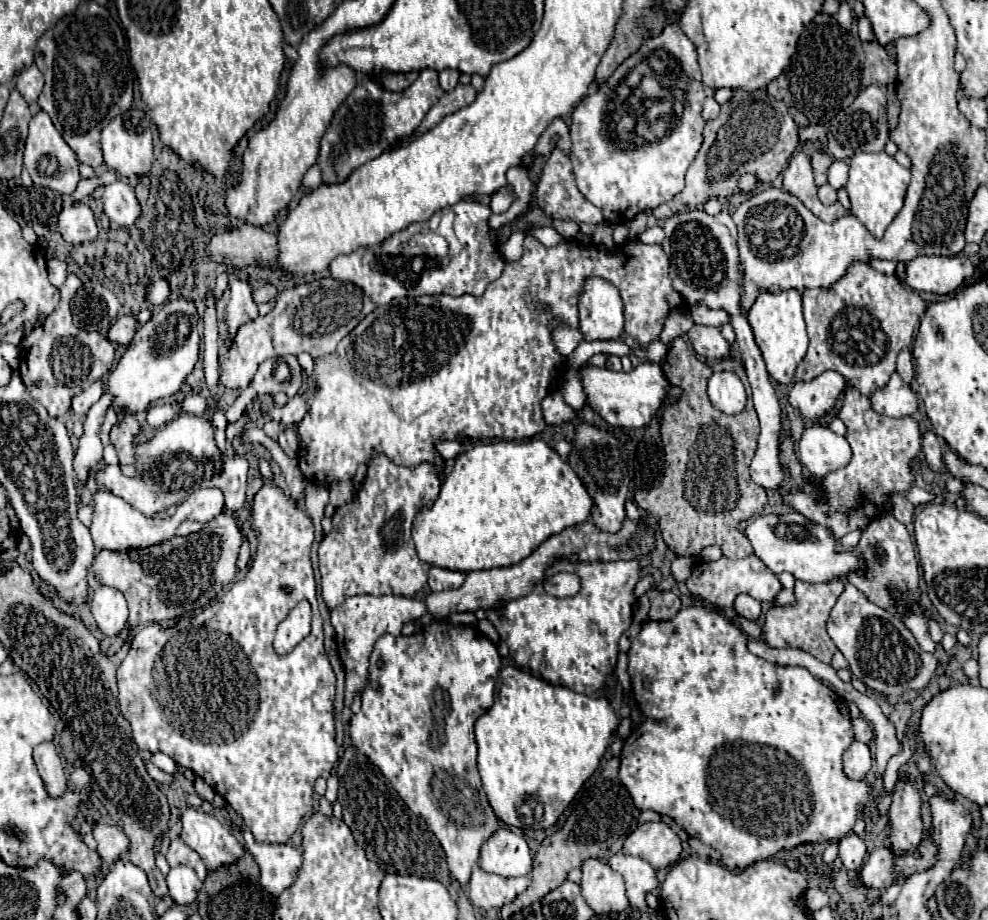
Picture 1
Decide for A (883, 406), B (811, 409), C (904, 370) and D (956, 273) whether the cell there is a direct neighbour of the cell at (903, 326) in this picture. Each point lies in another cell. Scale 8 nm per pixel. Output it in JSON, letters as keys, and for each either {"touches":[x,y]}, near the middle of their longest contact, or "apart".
{"A":{"touches":[882,385]},"B":{"touches":[822,373]},"C":{"touches":[897,356]},"D":{"touches":[911,288]}}

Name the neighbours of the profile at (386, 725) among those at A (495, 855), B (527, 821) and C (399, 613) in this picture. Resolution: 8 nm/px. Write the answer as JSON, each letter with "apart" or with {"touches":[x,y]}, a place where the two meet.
{"A":{"touches":[481,846]},"B":{"touches":[476,746]},"C":{"touches":[373,648]}}

